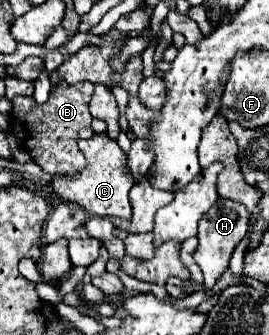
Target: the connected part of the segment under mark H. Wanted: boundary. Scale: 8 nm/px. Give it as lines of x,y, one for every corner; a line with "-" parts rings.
219,198
211,206
211,210
203,214
203,218
199,220
199,246
193,254
195,262
205,274
205,282
201,286
203,290
211,290
215,282
221,278
221,274
227,270
235,246
247,236
247,228
249,228
249,212
237,202
225,202
225,198

